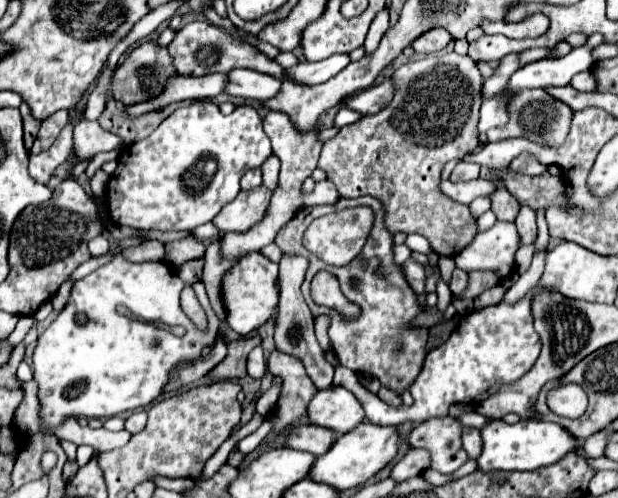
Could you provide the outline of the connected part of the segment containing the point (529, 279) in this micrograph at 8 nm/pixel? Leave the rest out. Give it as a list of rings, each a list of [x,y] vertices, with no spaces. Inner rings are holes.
[[[534,255],[530,269],[528,269],[524,275],[520,275],[520,279],[506,291],[506,295],[504,295],[502,301],[504,301],[504,303],[508,301],[510,305],[514,305],[514,303],[518,303],[520,299],[524,299],[526,293],[540,281],[542,271],[544,271],[544,255]]]

